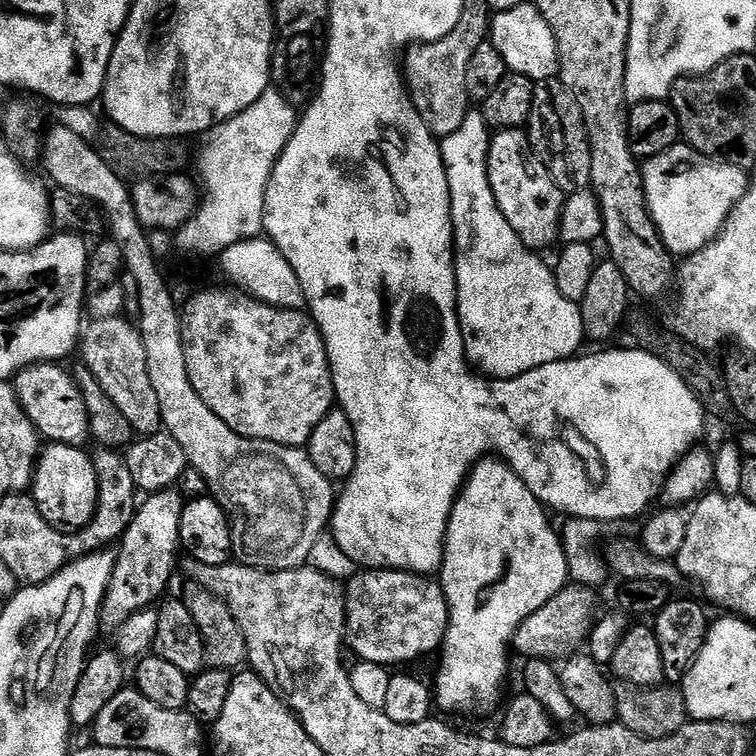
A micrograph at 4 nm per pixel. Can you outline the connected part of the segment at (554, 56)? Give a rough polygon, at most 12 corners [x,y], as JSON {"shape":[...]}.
{"shape":[[533,5],[497,11],[490,42],[505,67],[546,82],[562,66],[560,42]]}

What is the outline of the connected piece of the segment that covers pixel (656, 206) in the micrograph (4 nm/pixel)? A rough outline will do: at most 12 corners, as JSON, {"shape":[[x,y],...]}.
{"shape":[[681,142],[647,157],[669,253],[701,252],[748,192],[736,164]]}

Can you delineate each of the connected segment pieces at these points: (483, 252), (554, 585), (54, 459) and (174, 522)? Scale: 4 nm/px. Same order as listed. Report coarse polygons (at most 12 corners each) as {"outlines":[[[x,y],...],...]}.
{"outlines":[[[492,132],[445,137],[468,200],[457,245],[465,352],[510,380],[581,351],[581,305],[498,206]],[[529,481],[460,489],[434,700],[488,712],[520,624],[569,583]],[[51,443],[32,497],[52,525],[85,529],[99,496],[93,457]],[[176,490],[137,507],[101,625],[155,605],[182,548]]]}

